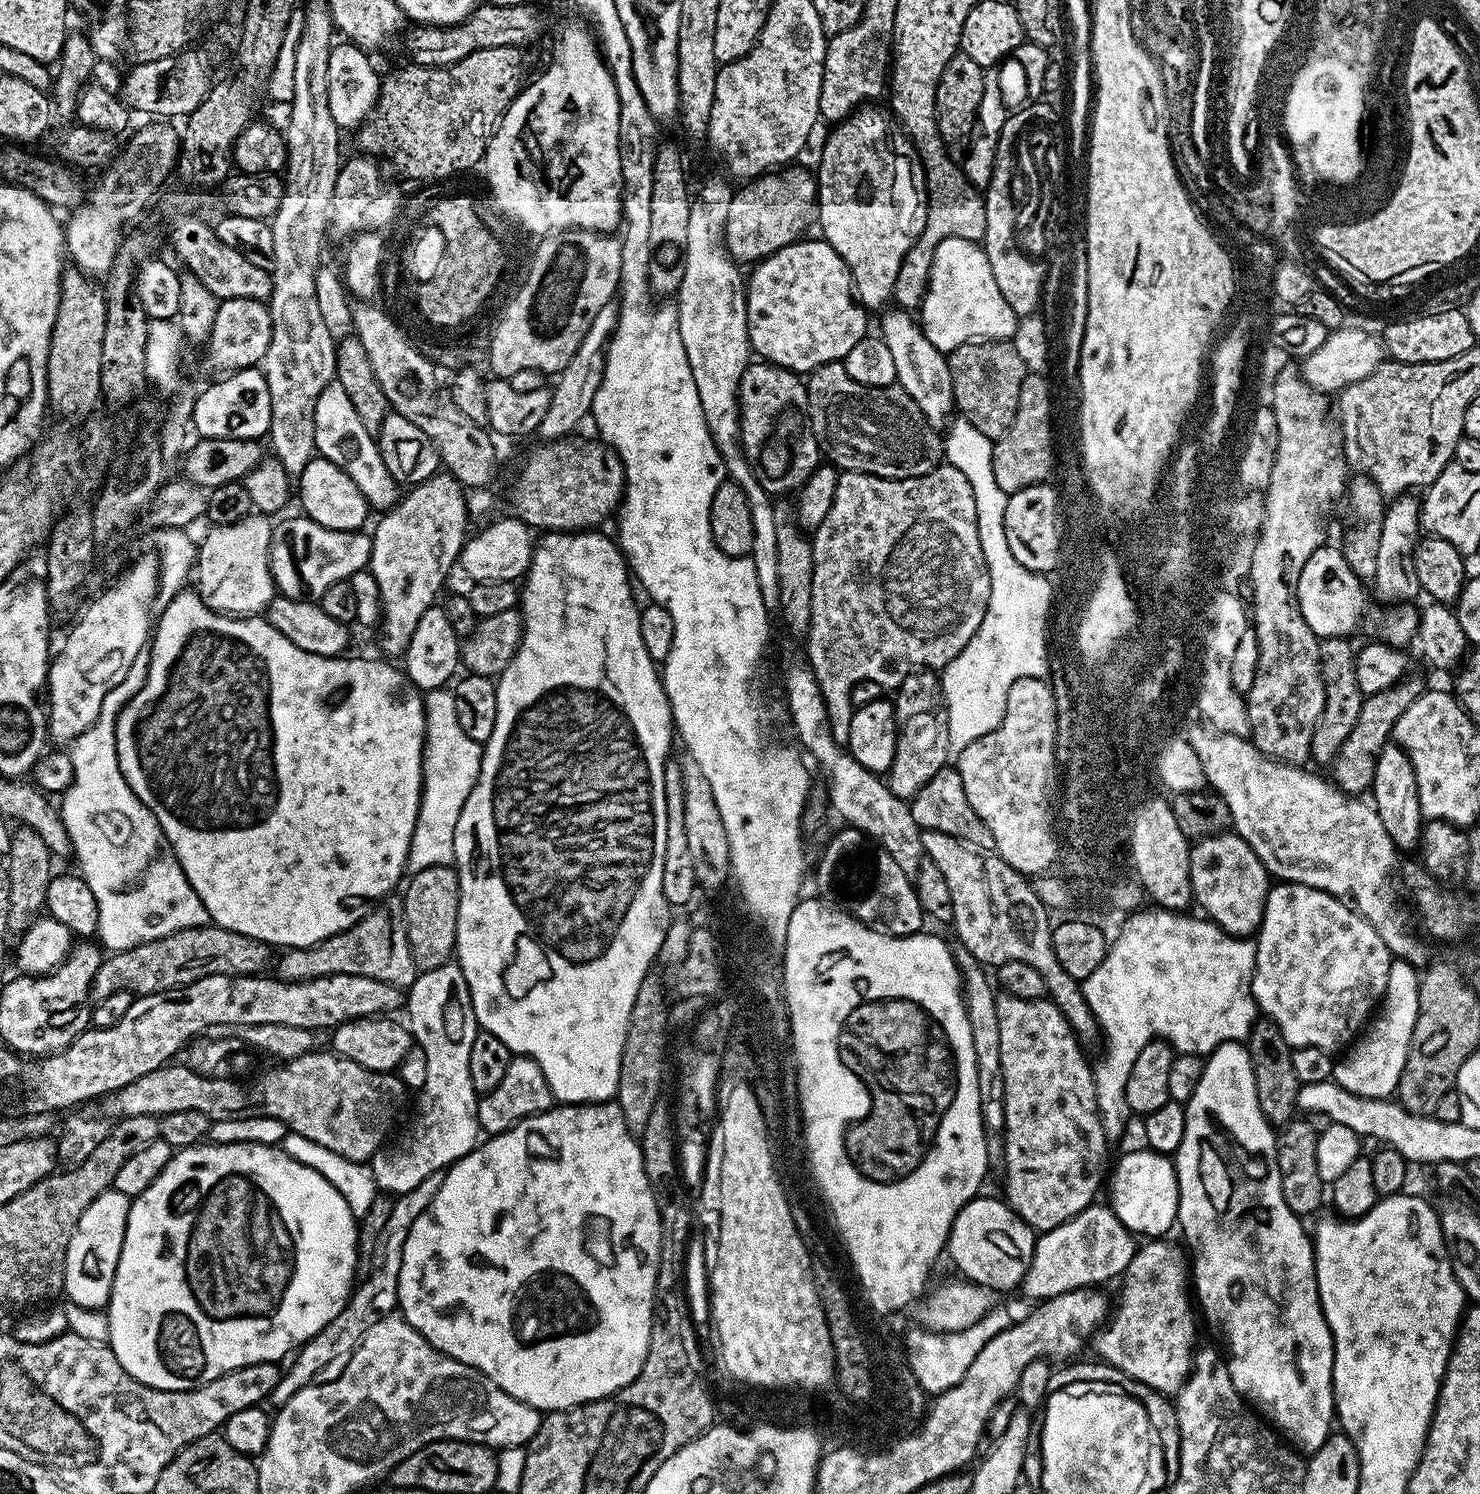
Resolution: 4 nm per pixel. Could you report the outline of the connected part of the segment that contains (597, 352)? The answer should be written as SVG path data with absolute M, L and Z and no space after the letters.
M612 301L598 312L596 318L590 324L586 337L582 340L582 345L578 346L575 356L570 358L570 362L558 374L558 387L551 389L552 398L546 416L543 418L537 433L543 441L565 439L569 437L576 429L574 429L584 418L589 417L592 400L603 380L603 372L605 368L604 353L612 333L618 324L619 305Z

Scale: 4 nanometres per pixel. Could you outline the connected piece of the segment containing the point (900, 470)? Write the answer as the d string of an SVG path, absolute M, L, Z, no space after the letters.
M843 363L823 364L807 373L806 385L808 405L806 417L811 425L816 444L823 455L843 471L870 473L872 476L901 480L906 477L920 477L930 473L941 463L943 457L942 436L932 423L918 410L918 402L910 394L901 391L896 400L895 391L878 388L870 390L862 382L854 382L846 374Z

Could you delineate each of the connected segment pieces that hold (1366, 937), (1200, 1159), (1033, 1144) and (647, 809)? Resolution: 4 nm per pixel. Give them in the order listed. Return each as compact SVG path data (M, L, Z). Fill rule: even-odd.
M1276 882L1269 887L1264 917L1254 943L1256 969L1252 975L1252 997L1256 999L1257 1009L1274 1021L1278 1030L1282 1030L1282 1038L1293 1049L1318 1046L1337 1050L1351 1045L1379 1005L1394 959L1386 942L1378 938L1378 930L1351 903L1305 884Z
M1243 1043L1223 1044L1208 1053L1202 1070L1202 1078L1198 1078L1198 1086L1194 1086L1194 1094L1184 1105L1184 1113L1186 1114L1186 1134L1182 1134L1182 1142L1174 1153L1178 1190L1180 1191L1176 1219L1178 1228L1181 1228L1189 1244L1187 1244L1187 1247L1190 1251L1190 1272L1195 1299L1199 1309L1201 1306L1205 1318L1224 1335L1224 1344L1228 1347L1229 1352L1227 1352L1226 1363L1234 1390L1244 1397L1245 1401L1265 1421L1275 1425L1289 1445L1295 1446L1301 1453L1311 1454L1318 1450L1318 1446L1322 1446L1322 1442L1334 1428L1334 1405L1332 1403L1334 1350L1332 1349L1332 1335L1328 1329L1324 1311L1321 1310L1320 1295L1317 1290L1314 1244L1309 1234L1302 1230L1300 1217L1292 1213L1290 1206L1286 1206L1286 1198L1282 1198L1282 1178L1280 1177L1278 1158L1276 1157L1276 1132L1258 1106L1258 1090L1254 1090L1254 1070L1252 1069L1248 1049Z
M1000 994L996 997L998 1006L998 1018L1000 1019L1000 1029L1002 1030L1002 1082L1004 1083L1004 1158L1002 1169L1004 1168L1004 1192L1006 1203L1013 1212L1017 1212L1037 1233L1049 1232L1051 1228L1057 1228L1066 1223L1070 1218L1077 1216L1083 1208L1097 1199L1096 1191L1100 1188L1100 1183L1105 1183L1106 1170L1109 1167L1108 1148L1110 1141L1104 1136L1102 1122L1100 1121L1100 1111L1096 1108L1096 1082L1093 1069L1088 1068L1088 1060L1084 1057L1081 1041L1075 1032L1072 1031L1070 1022L1064 1016L1062 1010L1052 1003L1051 999L1041 998L1038 1000L1027 1000L1018 998L1011 994Z
M585 530L583 532L549 532L535 541L532 550L532 561L522 580L518 611L524 618L524 637L506 670L496 680L498 694L498 718L494 718L494 734L482 745L484 757L478 778L474 782L474 790L470 790L470 798L466 798L466 806L462 806L462 814L458 814L458 826L454 826L454 867L460 879L460 901L458 902L455 959L460 965L462 974L466 974L466 986L470 986L470 998L474 1006L476 1023L483 1031L494 1034L494 1038L502 1038L512 1053L518 1056L529 1056L538 1066L542 1066L542 1074L546 1074L546 1082L550 1086L553 1097L562 1104L603 1104L611 1101L616 1095L618 1074L622 1062L622 1050L626 1042L626 1030L630 1022L630 1010L634 1010L634 998L638 998L638 986L650 974L648 968L657 963L662 946L662 938L666 938L666 930L674 919L673 909L666 902L666 894L662 894L662 862L666 858L666 790L664 789L664 768L670 763L668 751L674 744L674 725L672 722L672 707L664 689L657 661L646 654L646 646L642 643L642 626L640 625L641 605L636 604L632 597L632 584L628 562L624 558L620 545L615 539L603 536L600 530Z

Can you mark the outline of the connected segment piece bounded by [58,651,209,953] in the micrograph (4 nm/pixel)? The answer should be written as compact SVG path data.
M143 651L138 654L138 658L134 658L134 666L130 666L128 676L122 678L122 682L118 682L118 686L114 686L110 690L110 694L106 694L102 710L98 710L98 718L79 736L79 738L72 741L70 751L72 754L72 761L74 762L74 778L67 792L63 793L61 800L64 801L58 804L59 814L61 818L64 819L65 827L72 841L74 860L80 863L80 869L78 869L79 875L86 882L86 886L90 886L90 894L94 894L94 902L98 902L98 926L96 927L96 931L98 933L99 943L103 945L109 953L125 952L139 944L145 944L151 940L157 940L158 938L166 938L170 934L174 934L180 930L186 930L187 928L202 928L209 923L206 906L202 906L202 898L198 898L194 886L190 886L190 882L186 878L186 874L182 870L182 866L174 854L174 850L168 845L167 838L164 837L162 826L156 821L152 811L150 811L134 794L134 790L126 782L126 778L122 774L120 763L118 762L118 754L116 753L116 720L120 717L120 709L127 706L130 702L130 698L134 698L134 694L138 694L138 690L142 690L142 686L146 683L148 657L149 653Z

